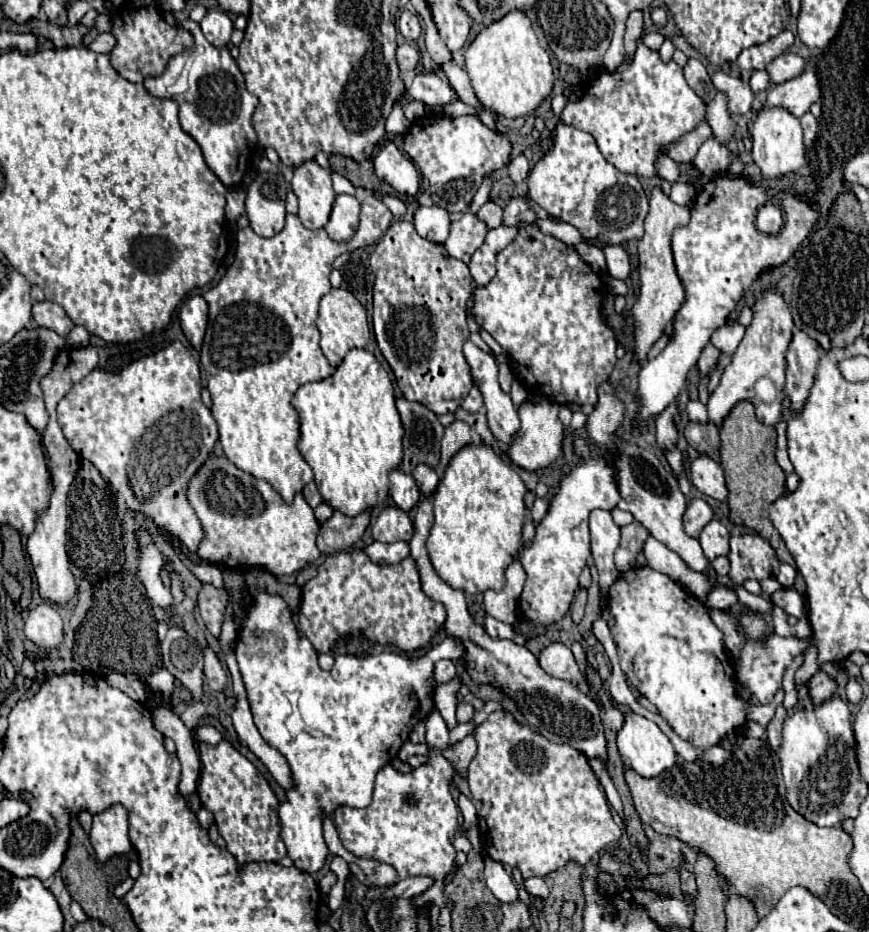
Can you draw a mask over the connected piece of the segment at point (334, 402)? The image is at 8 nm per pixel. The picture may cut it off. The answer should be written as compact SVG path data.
M352 348L330 378L300 386L292 398L292 404L300 414L298 448L314 470L314 482L322 494L322 500L346 516L356 516L382 504L390 488L388 474L402 462L404 428L396 410L392 380L376 356L364 348Z

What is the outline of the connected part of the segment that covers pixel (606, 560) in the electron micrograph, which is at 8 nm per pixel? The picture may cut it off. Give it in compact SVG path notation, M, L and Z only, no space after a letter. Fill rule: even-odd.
M592 510L590 536L592 536L594 564L600 574L600 590L604 596L608 596L608 588L618 576L618 570L614 566L614 552L620 542L620 528L614 524L610 512Z

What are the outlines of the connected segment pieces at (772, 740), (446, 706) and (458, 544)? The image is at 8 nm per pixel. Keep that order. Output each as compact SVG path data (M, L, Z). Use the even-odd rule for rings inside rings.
M778 706L776 708L776 716L766 726L766 740L772 746L772 750L780 748L780 742L782 742L782 722L784 720L786 720L786 710L784 710L784 706Z
M452 678L450 682L440 684L434 690L434 702L436 702L436 710L442 714L442 718L446 720L448 728L456 726L456 706L458 706L458 692L460 692L460 678Z
M486 444L460 448L434 494L434 526L428 536L428 554L434 570L452 588L468 594L500 590L504 570L518 556L524 526L526 486L520 476Z

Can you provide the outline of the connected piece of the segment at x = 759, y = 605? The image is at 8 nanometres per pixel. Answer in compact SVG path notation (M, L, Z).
M738 586L736 594L738 594L740 602L746 604L750 610L758 610L758 612L764 612L764 614L772 614L772 608L774 608L774 606L772 606L772 602L770 602L768 598L764 598L764 596L754 596L754 594L746 592L742 586Z

